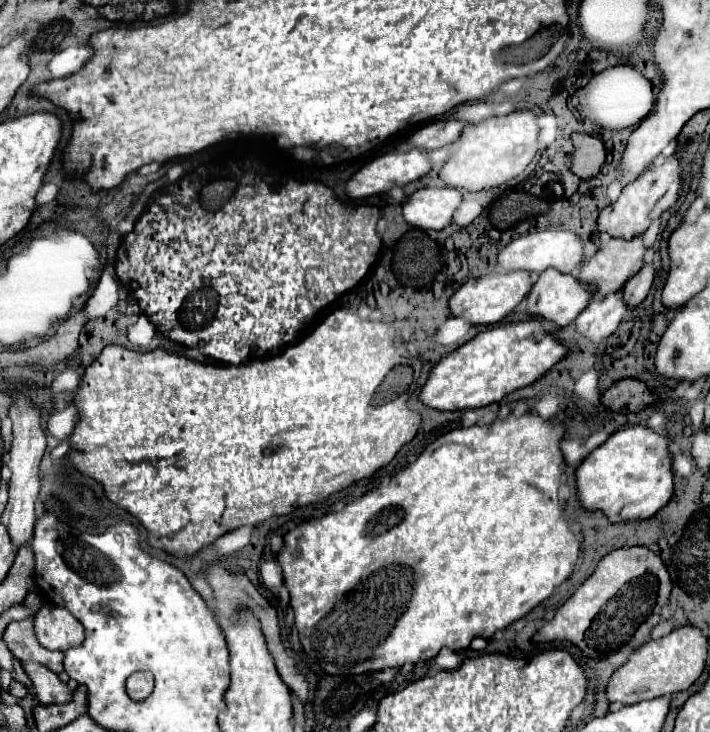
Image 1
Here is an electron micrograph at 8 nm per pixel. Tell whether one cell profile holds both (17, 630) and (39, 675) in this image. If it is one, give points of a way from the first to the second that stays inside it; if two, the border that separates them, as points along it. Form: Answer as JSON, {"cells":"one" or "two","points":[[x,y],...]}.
{"cells":"two","points":[[21,662],[26,662],[29,660],[37,661],[38,663],[41,663],[42,665],[48,667],[48,669],[56,673],[56,675],[59,675]]}

